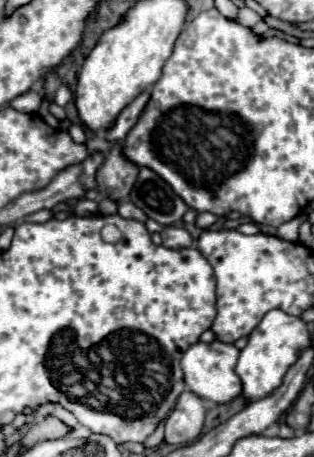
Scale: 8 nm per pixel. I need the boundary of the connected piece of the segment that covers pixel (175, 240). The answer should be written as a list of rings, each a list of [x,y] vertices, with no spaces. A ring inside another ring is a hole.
[[[164,227],[162,233],[162,245],[168,247],[168,249],[182,249],[182,247],[192,247],[194,239],[192,235],[186,231],[186,229],[180,229],[180,227]]]

